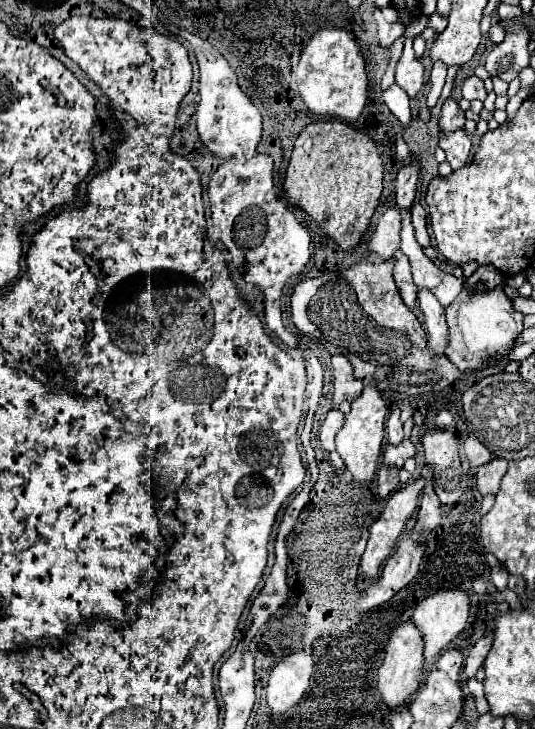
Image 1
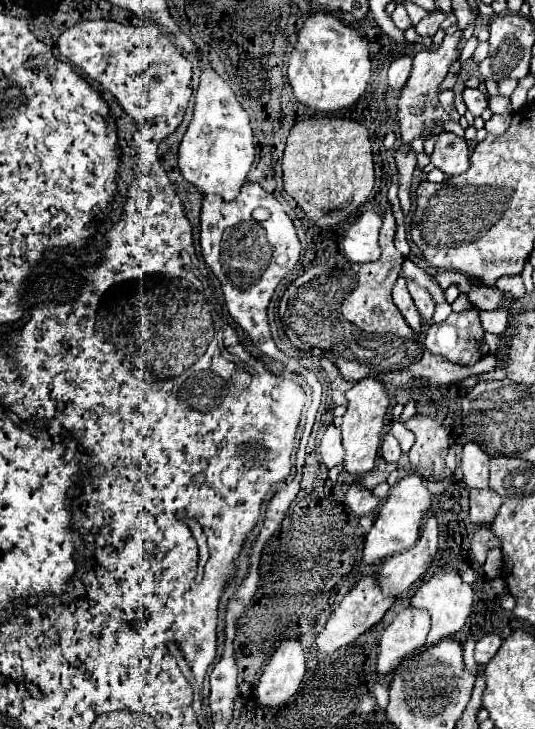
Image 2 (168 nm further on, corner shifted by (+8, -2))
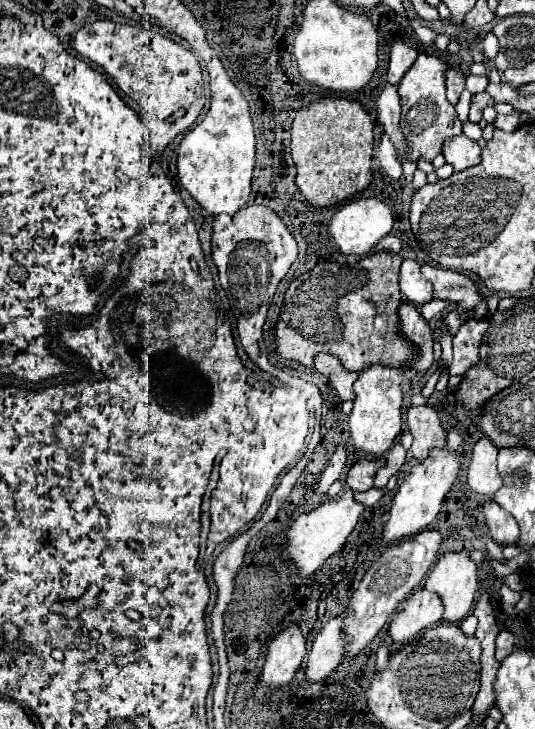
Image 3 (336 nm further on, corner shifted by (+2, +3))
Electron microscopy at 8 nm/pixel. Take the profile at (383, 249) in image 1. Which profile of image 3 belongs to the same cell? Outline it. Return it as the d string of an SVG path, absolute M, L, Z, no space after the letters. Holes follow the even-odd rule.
M356 198L346 202L328 222L328 232L336 242L336 248L342 254L354 254L354 256L366 256L374 250L380 238L388 236L394 224L394 214L392 210L376 200L376 198Z

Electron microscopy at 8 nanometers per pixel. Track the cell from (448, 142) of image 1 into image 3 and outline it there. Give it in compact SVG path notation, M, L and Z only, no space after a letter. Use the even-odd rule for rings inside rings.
M464 134L446 140L446 144L442 148L442 154L444 154L446 162L452 164L456 172L466 170L470 166L476 166L480 162L480 152L482 150L480 150L478 142L466 138Z

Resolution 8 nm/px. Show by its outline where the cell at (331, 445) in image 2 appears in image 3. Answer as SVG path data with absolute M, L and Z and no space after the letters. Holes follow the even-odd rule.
M338 448L338 450L334 452L330 464L326 466L326 470L324 470L324 472L320 474L320 478L318 478L316 490L318 490L320 494L326 494L328 488L340 478L342 468L344 468L344 462L346 462L346 450L344 450L344 448Z

